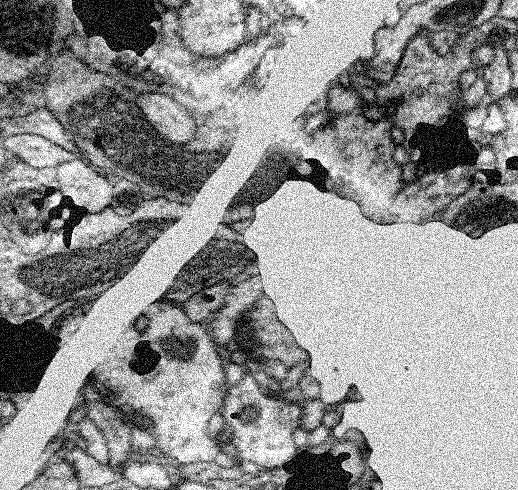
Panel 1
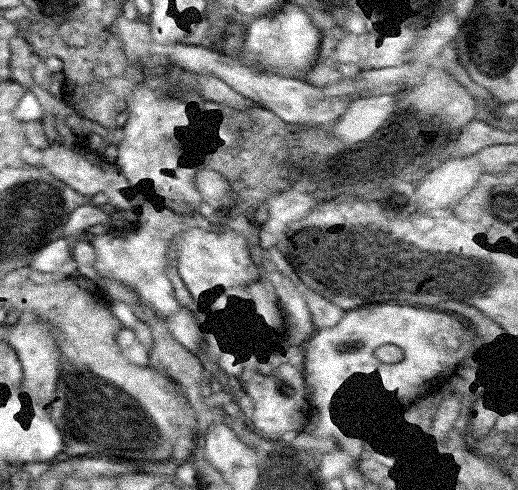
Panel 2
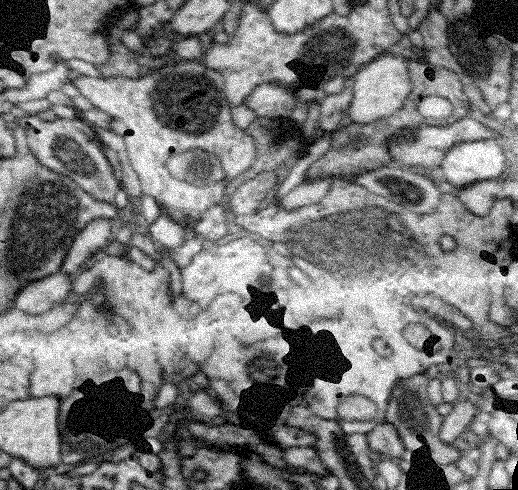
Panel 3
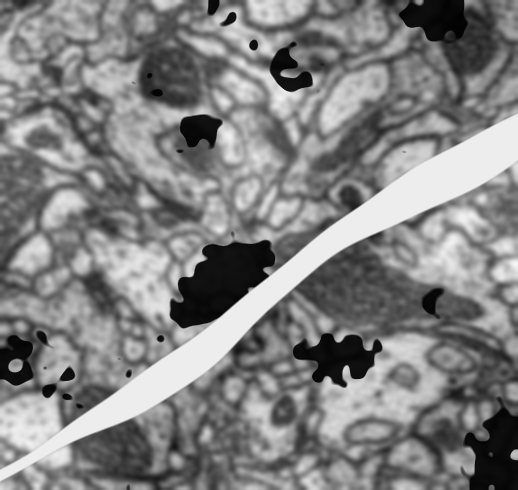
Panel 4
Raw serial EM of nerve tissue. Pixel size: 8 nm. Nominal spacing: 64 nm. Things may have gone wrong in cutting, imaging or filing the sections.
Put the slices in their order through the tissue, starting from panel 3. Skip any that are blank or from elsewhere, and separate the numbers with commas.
3, 4, 2, 1

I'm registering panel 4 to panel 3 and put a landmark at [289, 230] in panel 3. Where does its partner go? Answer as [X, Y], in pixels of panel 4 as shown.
[278, 243]

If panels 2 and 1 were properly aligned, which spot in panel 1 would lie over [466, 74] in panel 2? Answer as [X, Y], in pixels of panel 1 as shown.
[50, 55]

